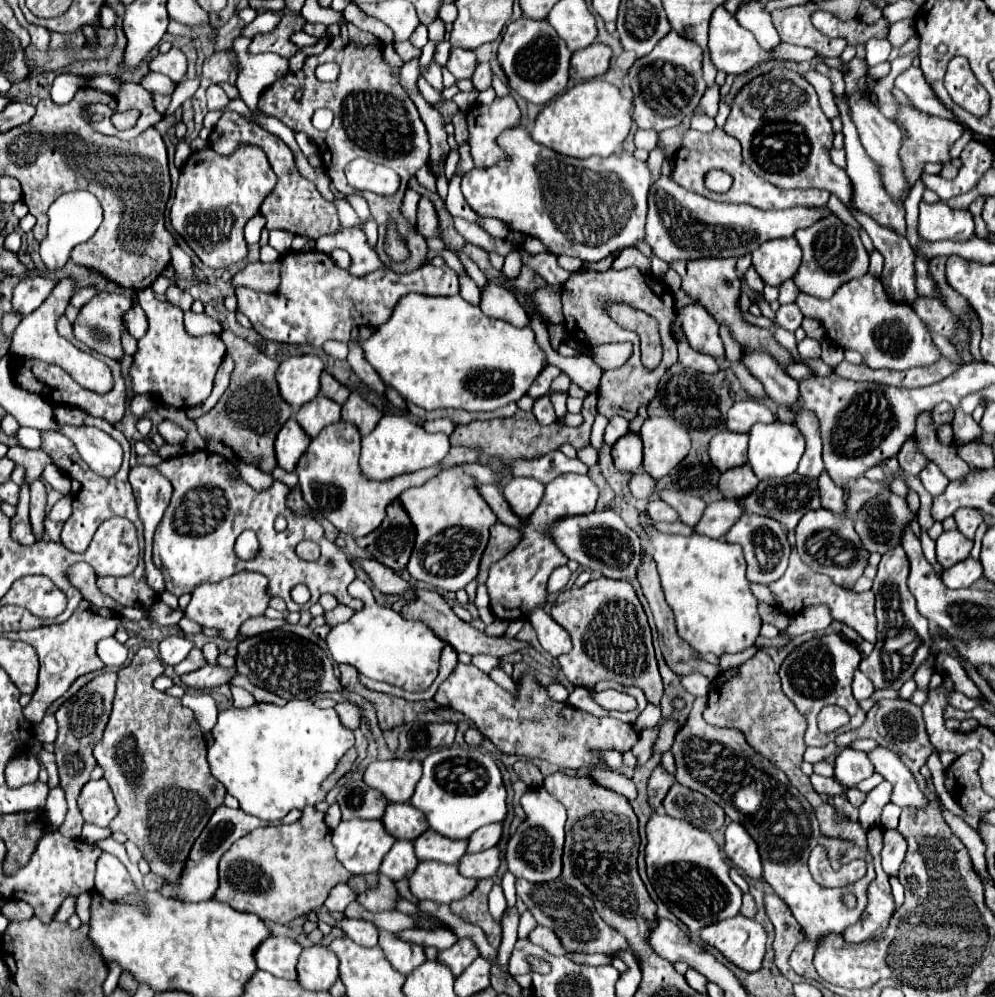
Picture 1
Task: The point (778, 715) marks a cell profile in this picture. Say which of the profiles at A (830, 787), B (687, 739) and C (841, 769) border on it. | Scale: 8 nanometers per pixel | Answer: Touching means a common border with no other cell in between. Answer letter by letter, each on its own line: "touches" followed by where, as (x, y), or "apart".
A: touches (812, 786)
B: touches (769, 762)
C: apart

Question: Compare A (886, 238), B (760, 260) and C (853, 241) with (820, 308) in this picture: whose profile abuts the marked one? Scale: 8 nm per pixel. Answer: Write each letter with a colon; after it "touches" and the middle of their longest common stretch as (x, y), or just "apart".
A: touches (889, 297)
B: apart
C: touches (835, 291)

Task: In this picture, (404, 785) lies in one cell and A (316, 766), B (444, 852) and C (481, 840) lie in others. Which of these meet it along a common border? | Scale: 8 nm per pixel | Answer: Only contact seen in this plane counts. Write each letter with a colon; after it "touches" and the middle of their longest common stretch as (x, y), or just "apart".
A: apart
B: apart
C: apart

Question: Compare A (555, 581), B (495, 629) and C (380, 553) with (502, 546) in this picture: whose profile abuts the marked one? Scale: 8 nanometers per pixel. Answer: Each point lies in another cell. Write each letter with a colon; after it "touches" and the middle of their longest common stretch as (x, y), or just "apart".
A: apart
B: apart
C: apart

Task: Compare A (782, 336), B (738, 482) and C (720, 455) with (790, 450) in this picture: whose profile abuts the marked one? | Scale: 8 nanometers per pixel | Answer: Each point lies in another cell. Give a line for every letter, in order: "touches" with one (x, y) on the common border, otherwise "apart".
A: apart
B: touches (753, 471)
C: touches (747, 448)

